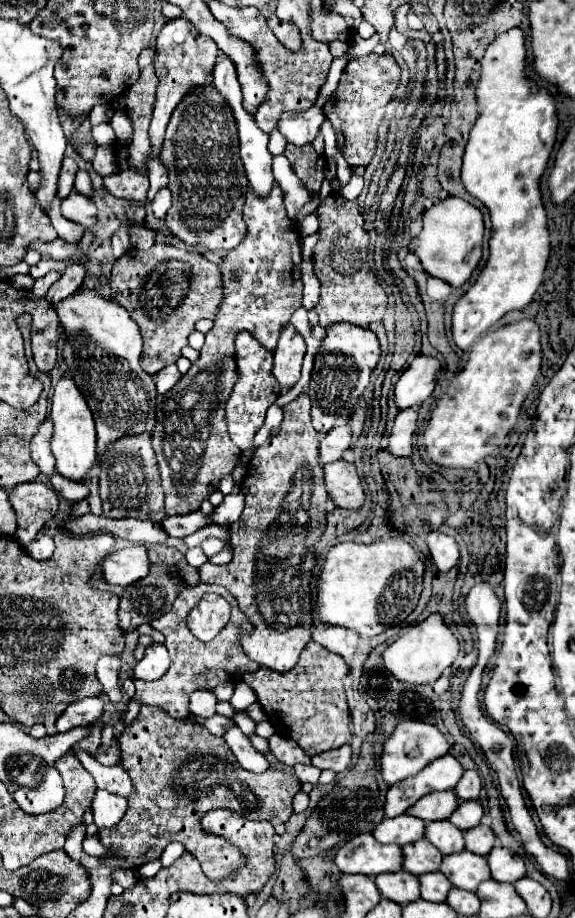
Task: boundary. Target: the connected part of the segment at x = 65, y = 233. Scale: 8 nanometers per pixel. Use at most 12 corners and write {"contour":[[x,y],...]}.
{"contour":[[48,209],[58,237],[66,243],[78,243],[82,239],[82,227],[64,219]]}

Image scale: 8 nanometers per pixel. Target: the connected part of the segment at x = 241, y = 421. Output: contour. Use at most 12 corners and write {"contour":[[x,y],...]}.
{"contour":[[240,331],[228,433],[248,451],[278,399],[272,351]]}

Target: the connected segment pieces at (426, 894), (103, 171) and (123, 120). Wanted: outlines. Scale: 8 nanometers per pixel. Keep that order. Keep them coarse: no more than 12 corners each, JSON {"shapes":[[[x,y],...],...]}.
{"shapes":[[[424,873],[420,895],[426,901],[446,901],[448,877]],[[98,147],[92,167],[102,177],[116,171],[112,147]],[[114,111],[110,125],[116,141],[132,135],[130,119],[124,111]]]}

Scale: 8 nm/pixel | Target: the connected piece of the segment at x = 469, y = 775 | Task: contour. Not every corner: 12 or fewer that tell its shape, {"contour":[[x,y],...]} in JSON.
{"contour":[[466,771],[454,787],[458,799],[480,797],[482,779],[476,771]]}

